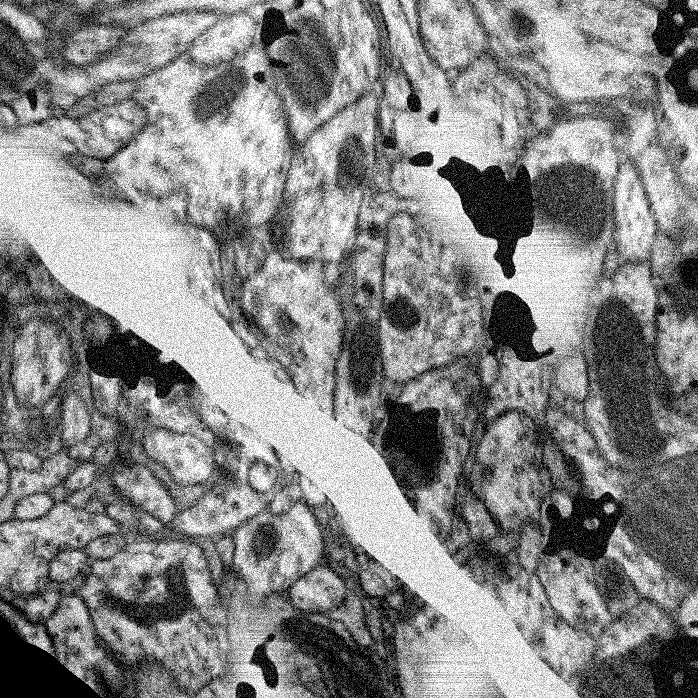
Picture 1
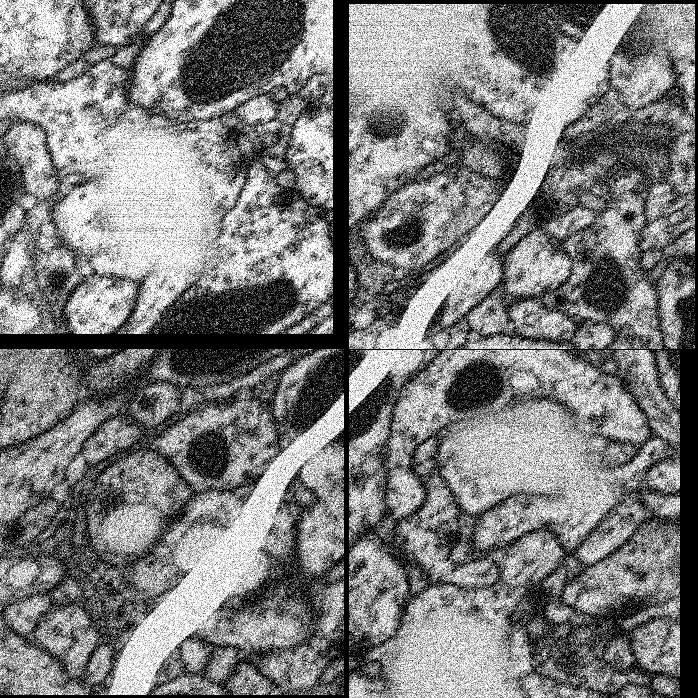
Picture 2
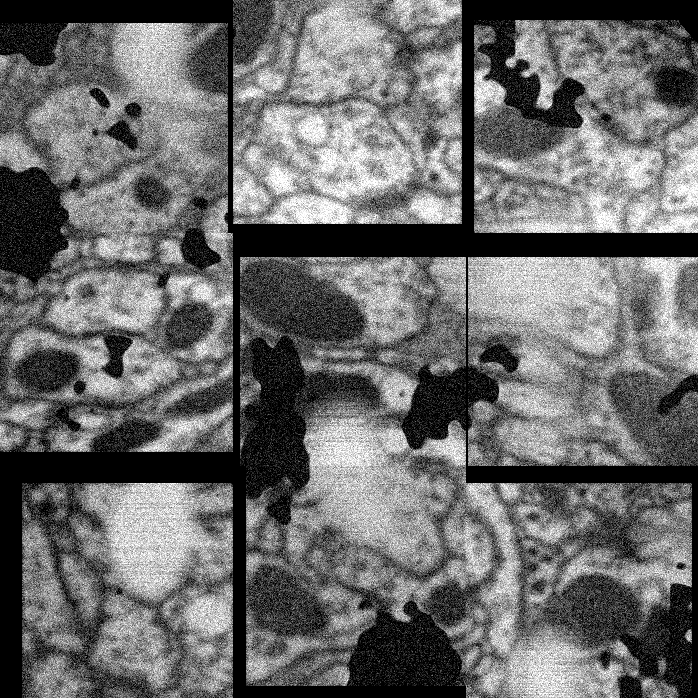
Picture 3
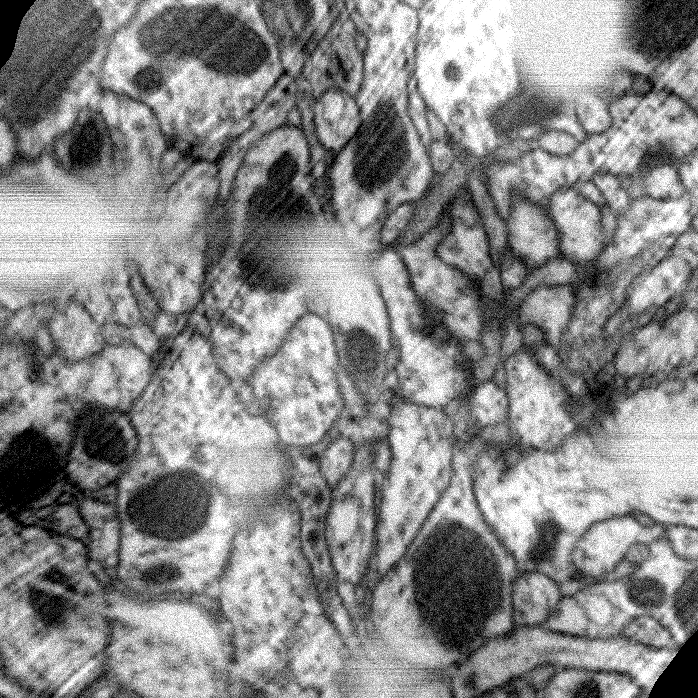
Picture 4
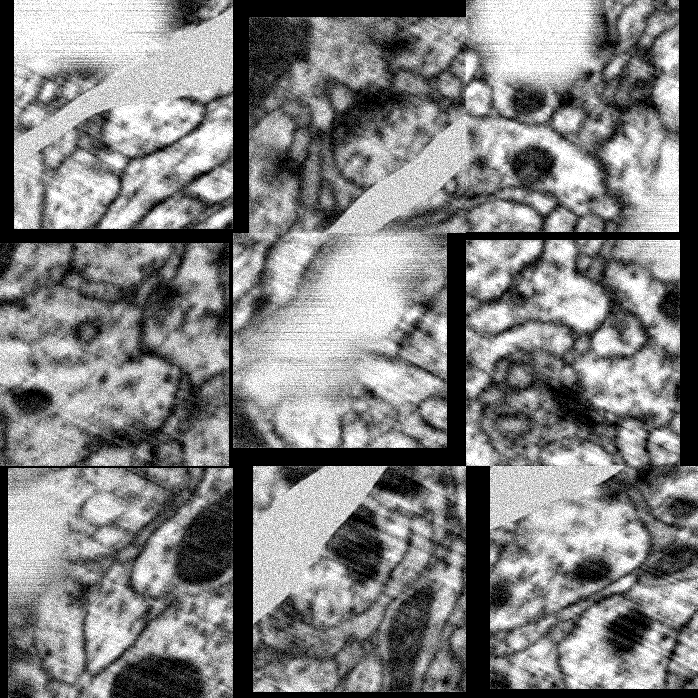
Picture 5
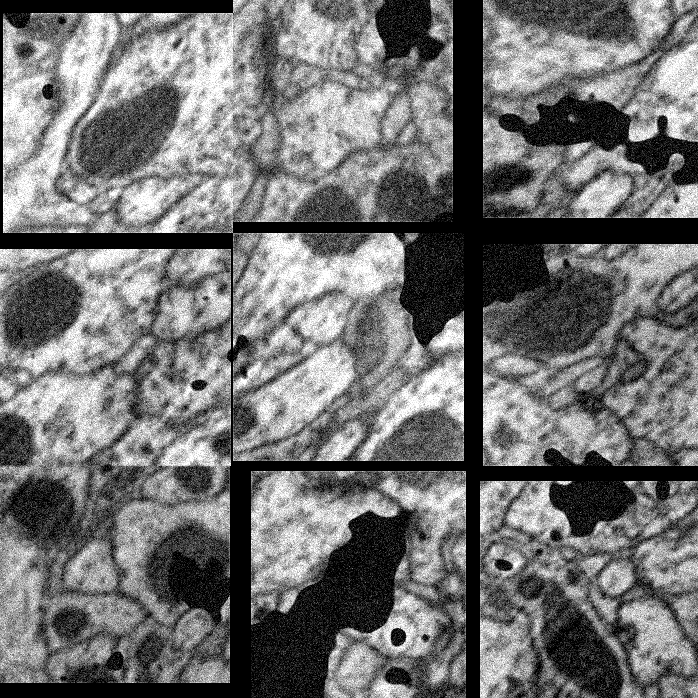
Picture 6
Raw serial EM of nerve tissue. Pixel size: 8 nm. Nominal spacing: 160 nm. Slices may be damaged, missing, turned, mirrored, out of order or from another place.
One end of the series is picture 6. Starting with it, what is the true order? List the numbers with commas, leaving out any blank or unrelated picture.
6, 4, 1, 5, 2, 3

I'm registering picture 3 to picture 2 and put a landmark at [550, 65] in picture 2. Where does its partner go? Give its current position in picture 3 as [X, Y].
[697, 344]

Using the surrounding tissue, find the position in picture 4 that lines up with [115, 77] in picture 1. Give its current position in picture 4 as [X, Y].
[607, 591]

